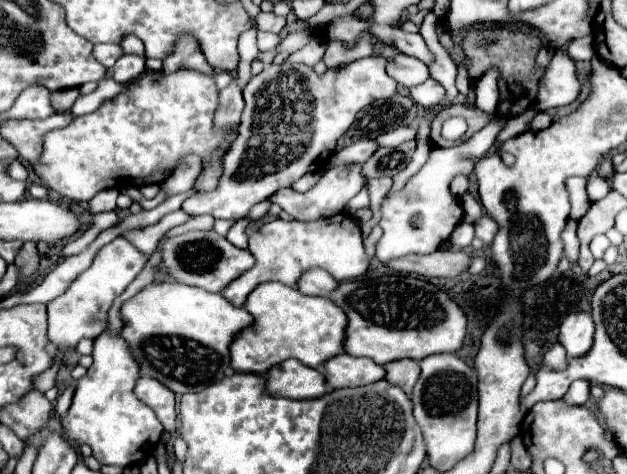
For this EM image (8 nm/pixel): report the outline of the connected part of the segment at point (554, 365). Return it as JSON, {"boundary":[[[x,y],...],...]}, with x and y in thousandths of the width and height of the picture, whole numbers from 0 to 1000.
{"boundary":[[[882,726],[882,734],[876,734],[876,743],[869,747],[869,772],[879,781],[904,776],[904,751],[901,751],[901,734],[895,726]]]}

